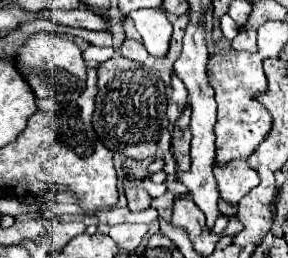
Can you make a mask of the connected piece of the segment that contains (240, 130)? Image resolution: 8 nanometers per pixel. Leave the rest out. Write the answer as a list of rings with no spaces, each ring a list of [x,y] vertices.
[[[232,48],[218,50],[210,56],[206,68],[208,68],[208,84],[214,88],[218,102],[218,122],[214,126],[216,158],[218,162],[248,158],[272,128],[272,116],[258,100],[258,96],[266,92],[266,74],[262,70],[262,56],[250,52],[236,52]]]

